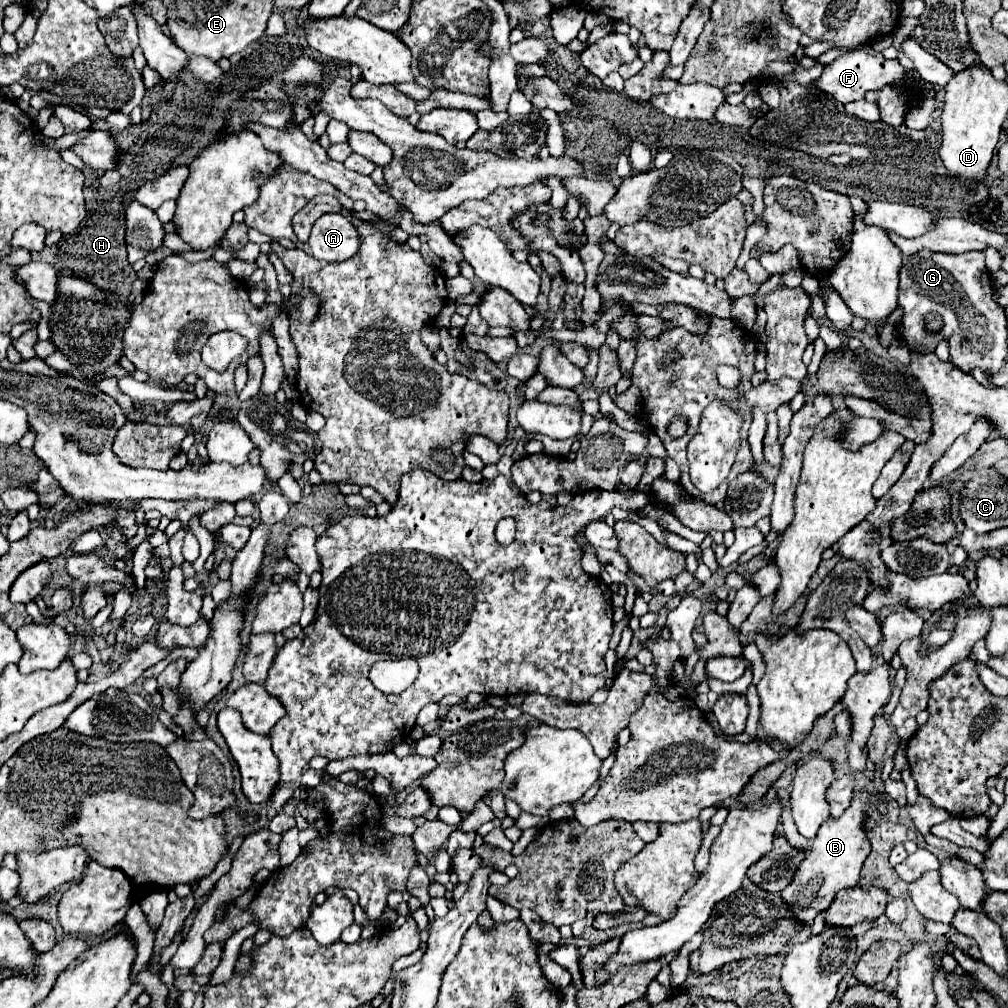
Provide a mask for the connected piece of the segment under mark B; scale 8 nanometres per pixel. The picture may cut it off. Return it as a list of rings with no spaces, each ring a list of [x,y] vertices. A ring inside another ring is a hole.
[[[855,792],[851,806],[845,810],[841,818],[829,818],[823,822],[819,828],[813,848],[805,854],[805,860],[799,864],[795,870],[793,880],[789,882],[787,888],[783,888],[779,894],[787,906],[791,906],[791,914],[799,918],[799,922],[809,924],[815,920],[815,916],[823,910],[827,910],[837,896],[839,890],[845,888],[855,888],[859,882],[859,872],[861,866],[871,852],[871,844],[867,838],[867,832],[863,828],[865,818],[867,818],[867,804],[869,804],[871,794],[869,792]]]

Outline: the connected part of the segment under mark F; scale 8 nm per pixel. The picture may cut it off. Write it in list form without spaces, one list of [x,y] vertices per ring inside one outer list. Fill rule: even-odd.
[[[863,46],[855,52],[835,58],[831,64],[827,64],[813,86],[823,90],[825,94],[831,94],[835,100],[847,104],[851,100],[861,100],[865,96],[865,92],[869,92],[869,90],[881,90],[885,84],[907,82],[907,80],[909,80],[909,74],[907,74],[907,70],[903,70],[899,60],[885,60],[883,54],[875,52],[869,46]]]

